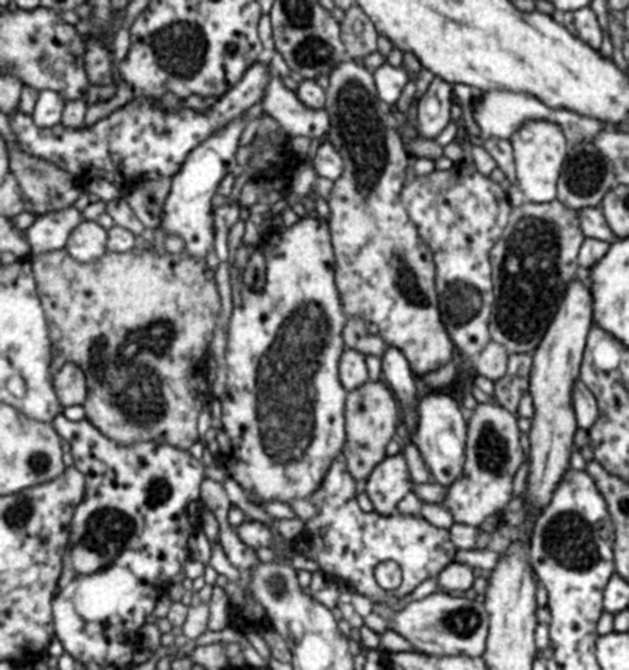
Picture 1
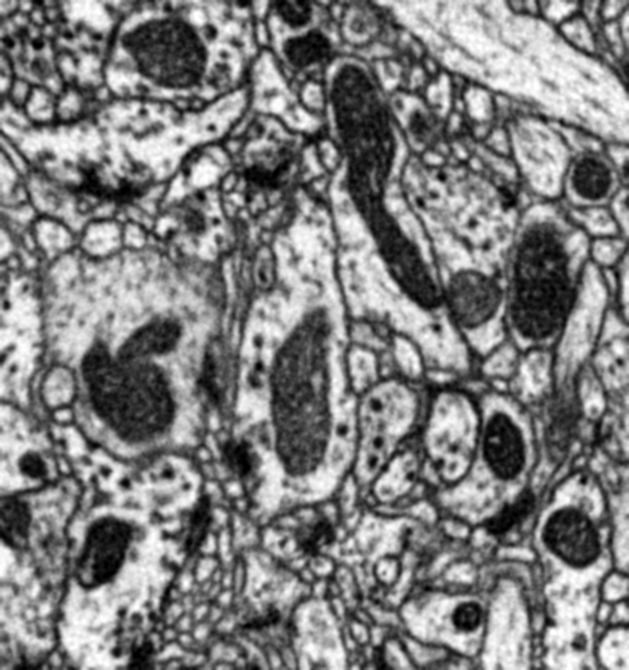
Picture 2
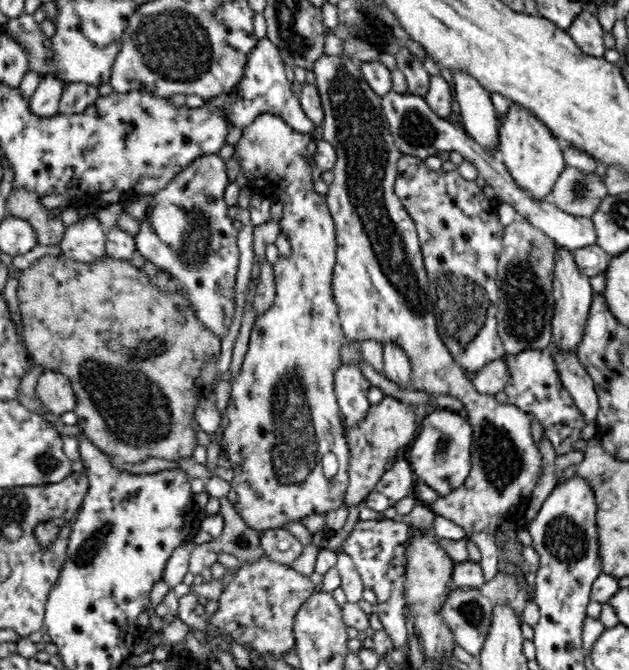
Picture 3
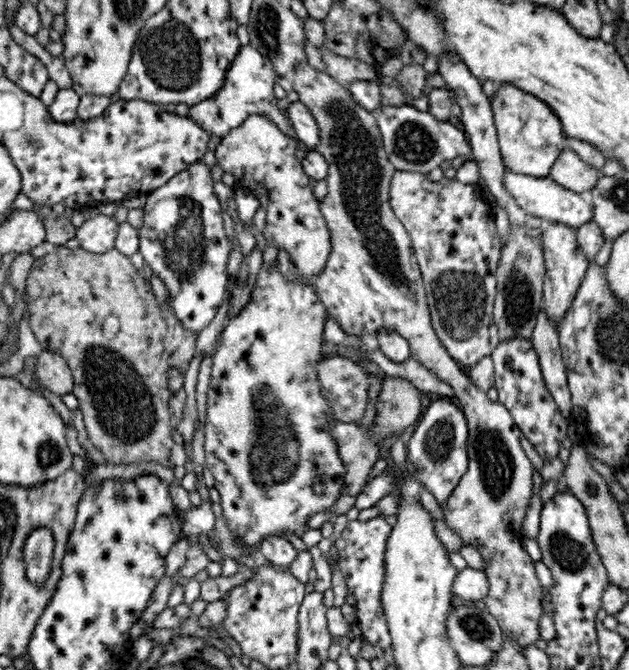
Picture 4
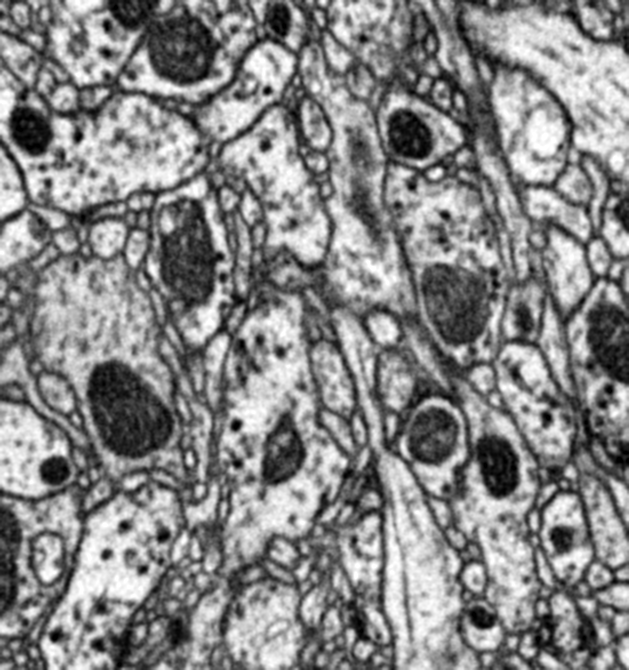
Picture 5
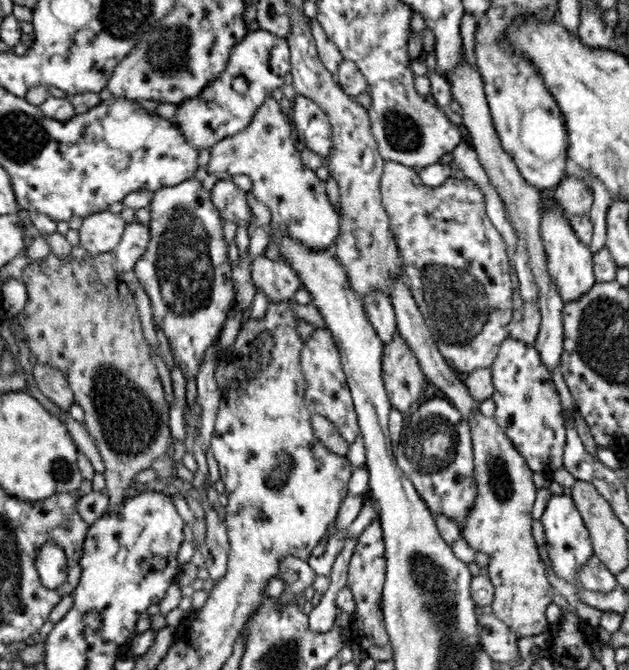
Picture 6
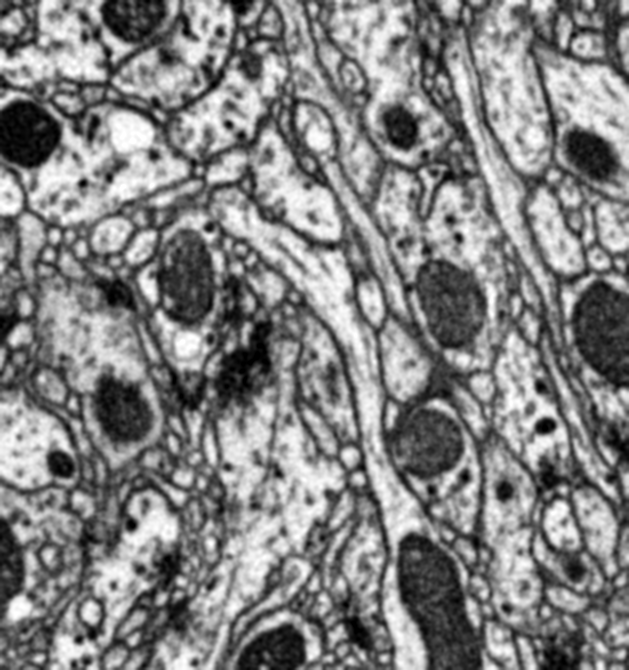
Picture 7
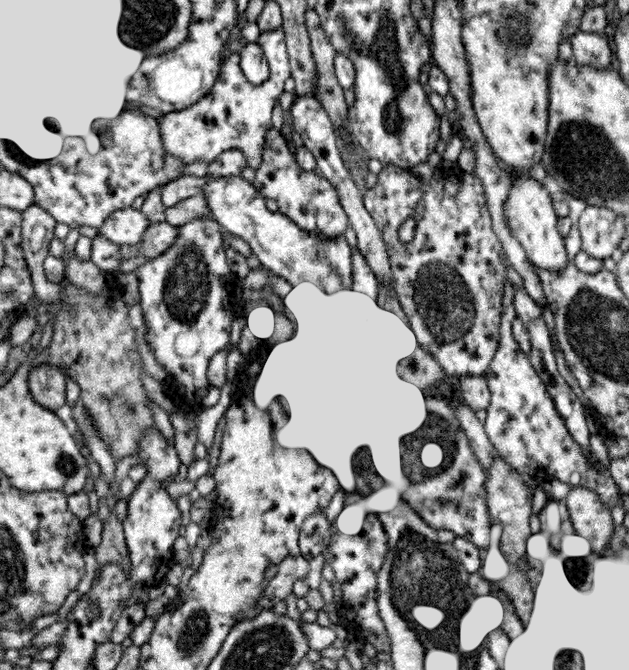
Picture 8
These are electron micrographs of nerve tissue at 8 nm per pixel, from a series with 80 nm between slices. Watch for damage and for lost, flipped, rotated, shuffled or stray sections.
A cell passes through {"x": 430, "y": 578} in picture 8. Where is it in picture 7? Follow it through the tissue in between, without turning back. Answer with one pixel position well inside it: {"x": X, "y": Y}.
{"x": 434, "y": 622}

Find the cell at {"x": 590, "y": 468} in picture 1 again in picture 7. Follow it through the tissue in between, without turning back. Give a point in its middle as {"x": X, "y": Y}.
{"x": 596, "y": 517}

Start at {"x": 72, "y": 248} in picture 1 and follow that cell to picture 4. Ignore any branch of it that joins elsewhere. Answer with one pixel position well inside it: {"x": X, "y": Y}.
{"x": 97, "y": 235}

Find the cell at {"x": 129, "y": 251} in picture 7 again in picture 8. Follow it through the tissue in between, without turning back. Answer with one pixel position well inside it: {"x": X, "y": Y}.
{"x": 159, "y": 237}

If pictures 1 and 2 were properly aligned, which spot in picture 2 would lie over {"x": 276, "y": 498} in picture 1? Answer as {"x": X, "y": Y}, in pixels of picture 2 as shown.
{"x": 289, "y": 497}

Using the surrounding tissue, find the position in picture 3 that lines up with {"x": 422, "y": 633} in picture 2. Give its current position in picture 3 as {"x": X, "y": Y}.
{"x": 428, "y": 623}

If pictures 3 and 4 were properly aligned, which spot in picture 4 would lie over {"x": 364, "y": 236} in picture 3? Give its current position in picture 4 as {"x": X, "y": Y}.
{"x": 362, "y": 247}

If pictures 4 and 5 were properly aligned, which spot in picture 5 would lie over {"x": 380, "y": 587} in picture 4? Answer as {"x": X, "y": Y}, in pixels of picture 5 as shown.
{"x": 385, "y": 585}

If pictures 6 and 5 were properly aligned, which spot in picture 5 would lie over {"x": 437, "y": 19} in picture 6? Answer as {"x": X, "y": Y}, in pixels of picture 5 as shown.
{"x": 441, "y": 16}

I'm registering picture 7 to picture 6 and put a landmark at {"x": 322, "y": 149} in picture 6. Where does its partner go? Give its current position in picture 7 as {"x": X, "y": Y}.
{"x": 325, "y": 152}

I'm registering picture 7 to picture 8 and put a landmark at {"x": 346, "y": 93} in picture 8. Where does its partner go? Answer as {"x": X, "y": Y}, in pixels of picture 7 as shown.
{"x": 349, "y": 99}

